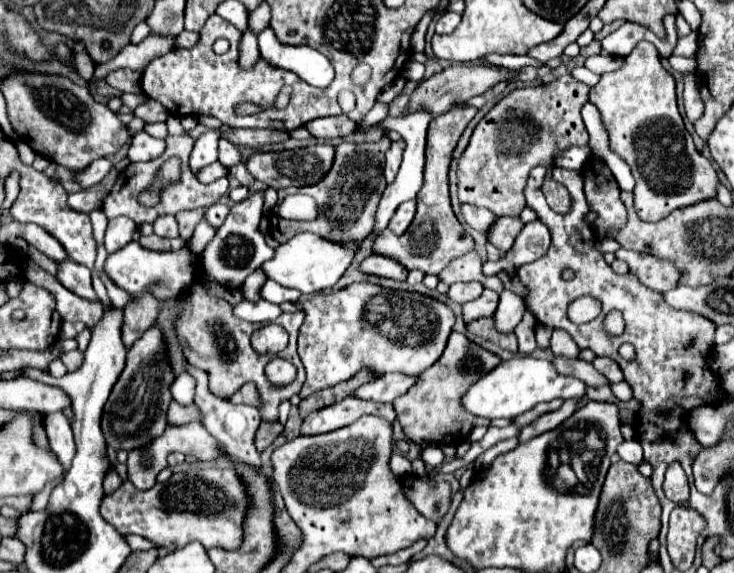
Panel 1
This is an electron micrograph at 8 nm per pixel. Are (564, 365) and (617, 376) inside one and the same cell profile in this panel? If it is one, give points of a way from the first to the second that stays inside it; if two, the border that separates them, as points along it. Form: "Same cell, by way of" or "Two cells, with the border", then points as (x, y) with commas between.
Two cells, with the border (592, 362), (592, 364), (595, 366), (595, 369), (597, 369), (597, 371), (602, 375), (605, 375), (605, 377), (607, 377), (608, 381), (612, 385)

